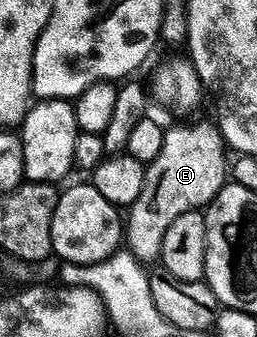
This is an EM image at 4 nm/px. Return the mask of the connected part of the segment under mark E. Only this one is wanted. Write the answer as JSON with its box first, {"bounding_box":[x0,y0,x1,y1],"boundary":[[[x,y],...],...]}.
{"bounding_box":[124,121,228,264],"boundary":[[[213,121],[166,130],[164,148],[156,160],[145,163],[146,175],[140,196],[124,214],[124,246],[141,264],[157,263],[162,253],[164,232],[180,212],[202,210],[228,181],[228,147]]]}

